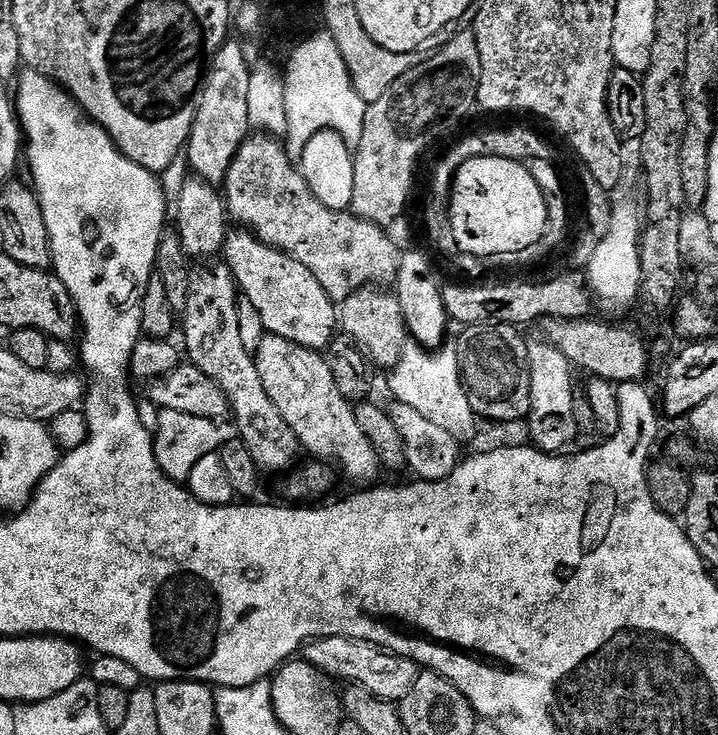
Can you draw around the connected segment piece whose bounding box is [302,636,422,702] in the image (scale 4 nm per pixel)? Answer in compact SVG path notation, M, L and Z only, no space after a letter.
M331 636L311 640L302 649L302 659L326 677L348 684L361 684L370 690L379 700L399 702L410 694L410 686L420 677L422 671L419 664L410 658L400 656L396 652L381 650L377 644L371 644L358 638Z

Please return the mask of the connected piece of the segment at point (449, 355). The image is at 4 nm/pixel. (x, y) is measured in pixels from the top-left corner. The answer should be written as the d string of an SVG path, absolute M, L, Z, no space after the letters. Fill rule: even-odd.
M446 344L439 350L409 345L395 368L391 371L390 388L397 403L408 405L417 410L424 418L439 426L461 444L475 440L478 418L470 406L460 377L460 360L455 345Z

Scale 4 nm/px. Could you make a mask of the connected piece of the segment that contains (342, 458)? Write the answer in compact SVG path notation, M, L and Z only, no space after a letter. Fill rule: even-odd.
M265 334L262 338L262 342L256 353L254 354L256 365L258 366L258 378L262 378L262 386L266 386L266 394L270 394L270 402L274 402L274 406L278 406L278 414L282 414L282 418L286 418L286 426L290 426L290 430L294 430L296 439L300 441L303 451L309 452L309 457L317 458L319 461L327 462L337 469L340 468L349 476L352 480L368 480L364 482L372 482L376 476L376 471L381 471L382 465L380 458L377 456L374 446L370 442L370 438L366 438L366 434L362 430L362 426L358 426L358 418L356 417L356 410L353 401L348 400L342 394L342 390L338 390L338 386L334 386L334 378L330 374L330 366L327 359L319 351L311 348L303 348L302 346L295 344L294 342L287 340L282 336L273 336L271 334Z

